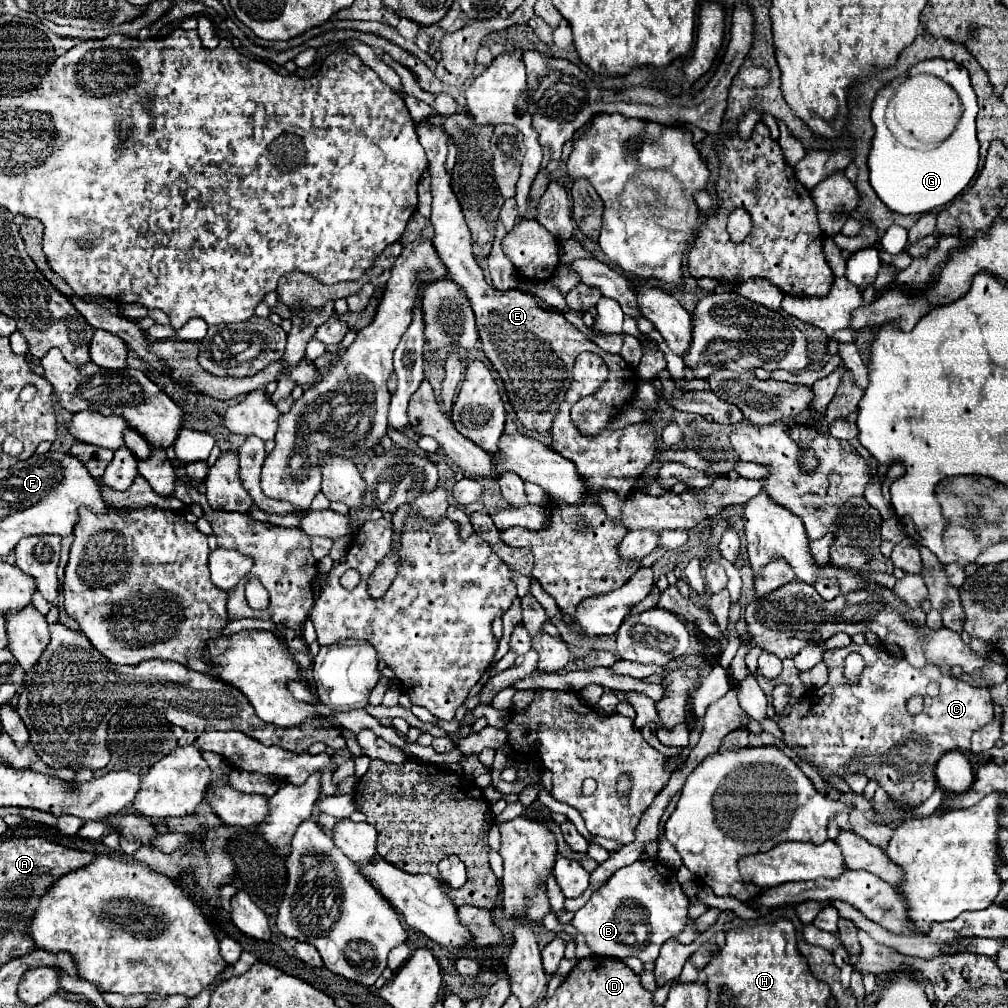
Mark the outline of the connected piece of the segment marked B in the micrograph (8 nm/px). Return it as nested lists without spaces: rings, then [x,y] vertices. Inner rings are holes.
[[[637,860],[615,872],[589,902],[575,912],[573,926],[587,938],[597,956],[625,960],[629,956],[641,962],[655,962],[661,946],[677,938],[687,924],[689,900],[683,894],[675,870],[659,860]]]

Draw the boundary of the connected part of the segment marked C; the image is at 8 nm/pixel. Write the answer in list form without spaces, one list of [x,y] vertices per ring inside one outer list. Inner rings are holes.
[[[849,644],[845,648],[829,650],[823,656],[825,664],[829,666],[829,682],[815,690],[813,694],[803,696],[797,704],[791,706],[791,712],[787,716],[781,716],[777,720],[777,726],[783,730],[787,746],[803,746],[823,768],[829,768],[837,772],[839,776],[845,770],[861,770],[861,772],[873,772],[873,778],[879,782],[881,788],[891,798],[905,800],[905,802],[925,802],[937,788],[935,780],[935,766],[941,760],[945,752],[957,750],[957,752],[969,752],[971,750],[971,734],[985,724],[993,720],[993,704],[987,688],[975,688],[963,680],[955,680],[949,674],[941,674],[937,666],[927,664],[923,668],[911,666],[905,658],[897,658],[885,650],[885,646],[857,646]],[[857,652],[865,660],[865,668],[859,674],[855,684],[849,684],[843,676],[843,662],[845,656]],[[935,680],[941,686],[939,696],[929,698],[925,694],[927,684]],[[913,694],[921,694],[925,700],[925,706],[919,714],[907,712],[907,700],[913,698]]]

